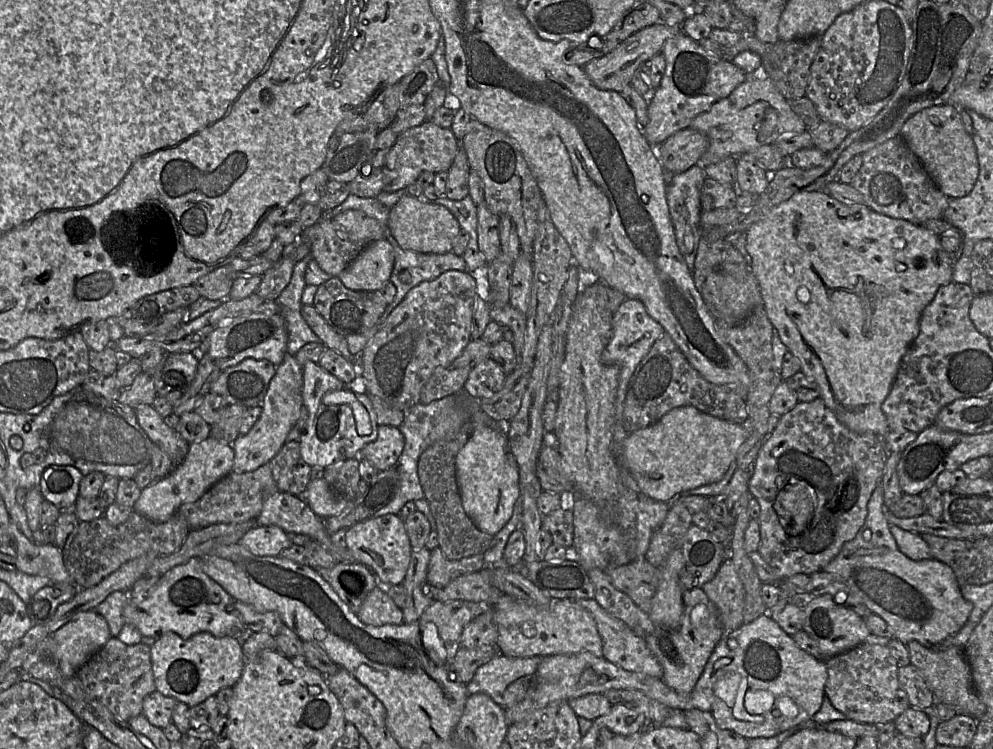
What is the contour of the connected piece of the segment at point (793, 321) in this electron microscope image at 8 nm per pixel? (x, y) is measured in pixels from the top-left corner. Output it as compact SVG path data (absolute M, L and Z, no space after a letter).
M802 191L794 194L754 223L745 235L746 249L751 259L750 270L759 284L768 319L788 351L798 359L801 372L819 386L820 398L847 428L863 437L876 437L879 442L880 438L885 440L890 429L882 411L882 403L891 390L903 356L919 334L919 322L923 310L933 300L937 290L952 281L955 263L953 255L944 250L940 236L922 225L885 216L865 204L846 205L825 191Z

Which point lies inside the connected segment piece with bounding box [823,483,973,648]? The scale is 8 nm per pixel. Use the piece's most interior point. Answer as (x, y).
(921, 601)

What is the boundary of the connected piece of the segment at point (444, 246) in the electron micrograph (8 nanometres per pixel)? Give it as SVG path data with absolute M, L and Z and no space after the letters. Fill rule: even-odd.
M408 193L391 208L388 228L402 249L425 254L444 254L452 251L454 241L461 230L458 221L445 206L422 202Z

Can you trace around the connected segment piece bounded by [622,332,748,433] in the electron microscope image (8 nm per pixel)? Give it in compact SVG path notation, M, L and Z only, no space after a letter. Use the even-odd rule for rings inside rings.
M665 332L655 341L628 382L622 426L628 433L633 433L654 424L670 410L681 406L693 406L705 414L737 424L748 418L746 403L741 395L731 387L707 381Z

